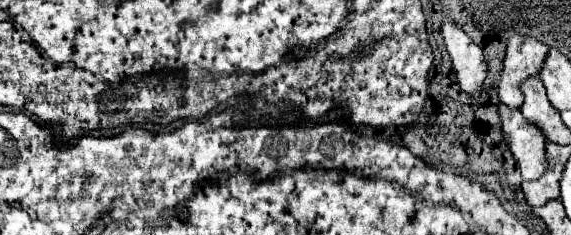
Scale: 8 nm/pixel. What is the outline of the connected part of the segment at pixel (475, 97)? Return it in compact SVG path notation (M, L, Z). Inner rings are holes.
M451 19L443 21L441 33L449 47L451 61L455 63L453 69L457 73L461 91L469 95L471 103L481 103L483 81L487 75L487 63L483 59L481 47L475 45L473 39L465 35L465 31Z

